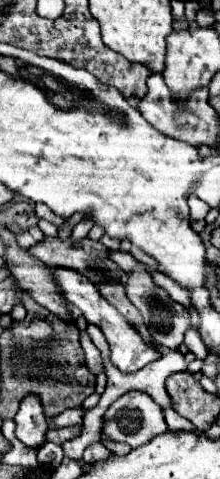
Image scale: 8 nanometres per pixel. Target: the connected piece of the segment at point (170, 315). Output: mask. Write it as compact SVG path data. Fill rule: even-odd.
M138 267L130 273L128 277L128 285L126 285L126 295L128 299L134 303L134 307L138 307L138 311L144 317L144 323L148 327L148 331L152 333L152 339L156 341L156 345L168 347L168 349L178 349L178 345L184 341L184 333L190 327L190 315L188 309L178 305L176 301L170 299L160 299L158 295L158 287L154 285L150 271L144 267Z

